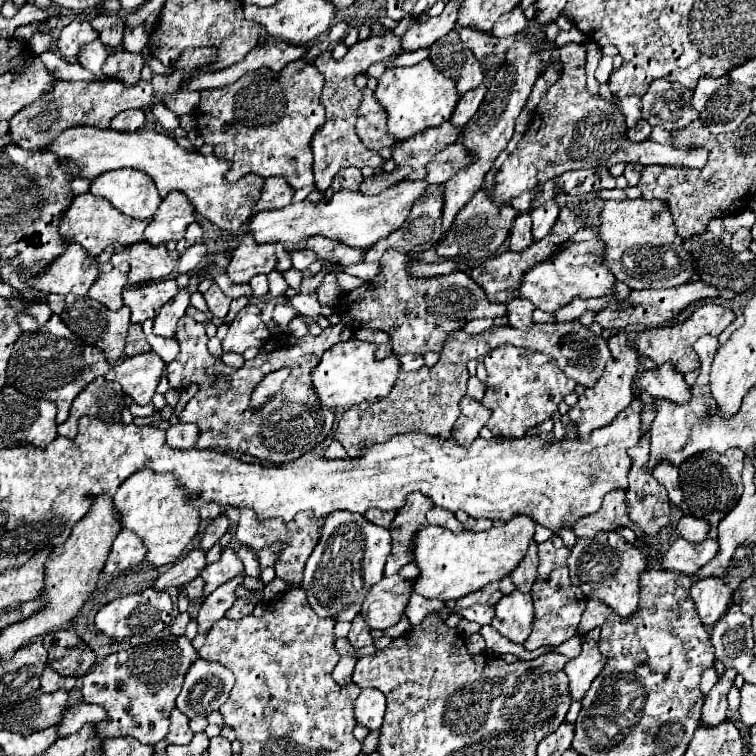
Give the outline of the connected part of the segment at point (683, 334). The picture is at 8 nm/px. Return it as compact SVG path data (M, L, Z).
M706 303L702 307L698 307L684 323L674 325L674 327L656 327L656 329L648 329L644 333L640 333L636 337L636 351L642 357L650 357L656 361L656 365L664 365L664 363L672 363L674 369L678 373L688 373L688 371L696 371L700 367L698 355L694 353L692 345L702 337L702 335L712 335L718 337L730 323L734 323L736 315L732 309L722 307L722 305L714 305L714 303Z

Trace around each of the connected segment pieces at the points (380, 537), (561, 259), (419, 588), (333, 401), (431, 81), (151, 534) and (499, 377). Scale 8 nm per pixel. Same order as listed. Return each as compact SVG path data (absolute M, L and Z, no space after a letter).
M334 511L326 517L322 527L322 541L318 541L304 569L302 589L308 595L310 607L320 617L352 621L360 613L372 585L384 577L384 563L388 555L390 531L386 527L378 527L366 521L360 513Z
M600 239L586 243L570 243L558 257L552 257L544 263L534 265L522 279L520 297L530 299L542 311L558 311L568 305L574 297L608 297L616 309L624 309L624 299L616 299L616 279L610 269L604 265L606 245Z
M514 515L504 525L484 533L462 531L456 535L442 527L420 529L414 545L414 561L420 567L420 577L414 583L414 591L428 599L456 601L468 593L480 591L488 583L508 577L526 557L526 549L534 539L534 527L536 521L530 515Z
M350 339L346 343L334 345L334 349L328 349L318 363L318 367L312 373L314 391L320 397L320 403L328 409L348 409L350 405L358 405L362 401L378 401L384 399L400 373L400 361L398 355L388 355L384 359L376 359L376 345L368 341Z
M424 59L412 67L386 69L386 73L378 81L374 97L384 105L388 113L388 133L404 141L408 137L414 137L416 133L422 133L424 129L440 127L452 117L454 107L460 101L454 85L456 81L444 77L444 73L438 71L438 67L430 59Z
M142 469L118 487L114 505L118 507L124 529L130 529L144 539L144 545L148 547L146 561L162 567L176 563L186 545L198 533L200 509L194 505L196 499L198 493L186 491L172 473L154 473L152 469Z
M500 345L486 353L484 365L488 371L488 379L482 403L492 409L492 417L488 419L486 427L492 431L494 437L526 435L528 429L550 419L566 393L572 393L576 387L576 381L568 379L562 369L558 369L554 357L524 347Z

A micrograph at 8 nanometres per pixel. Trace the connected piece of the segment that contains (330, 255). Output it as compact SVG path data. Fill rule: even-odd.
M312 237L306 241L306 249L312 249L320 259L326 259L330 263L338 265L354 265L362 263L368 249L354 249L348 245L342 245L338 241L326 239L326 237Z

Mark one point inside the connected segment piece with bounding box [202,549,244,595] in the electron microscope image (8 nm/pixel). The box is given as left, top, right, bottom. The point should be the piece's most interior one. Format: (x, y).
(229, 566)

